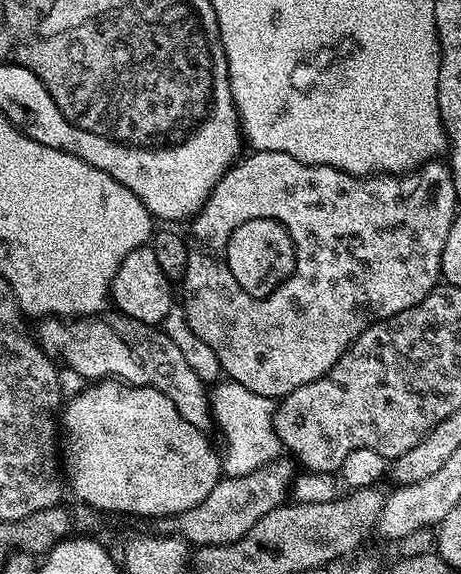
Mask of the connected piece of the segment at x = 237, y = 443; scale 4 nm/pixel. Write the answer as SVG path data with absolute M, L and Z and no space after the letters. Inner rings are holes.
M230 380L220 381L209 397L214 425L217 430L219 426L227 445L227 451L221 454L221 466L228 477L252 474L280 457L281 447L275 431L276 399L257 396L257 392L249 392L249 388Z

